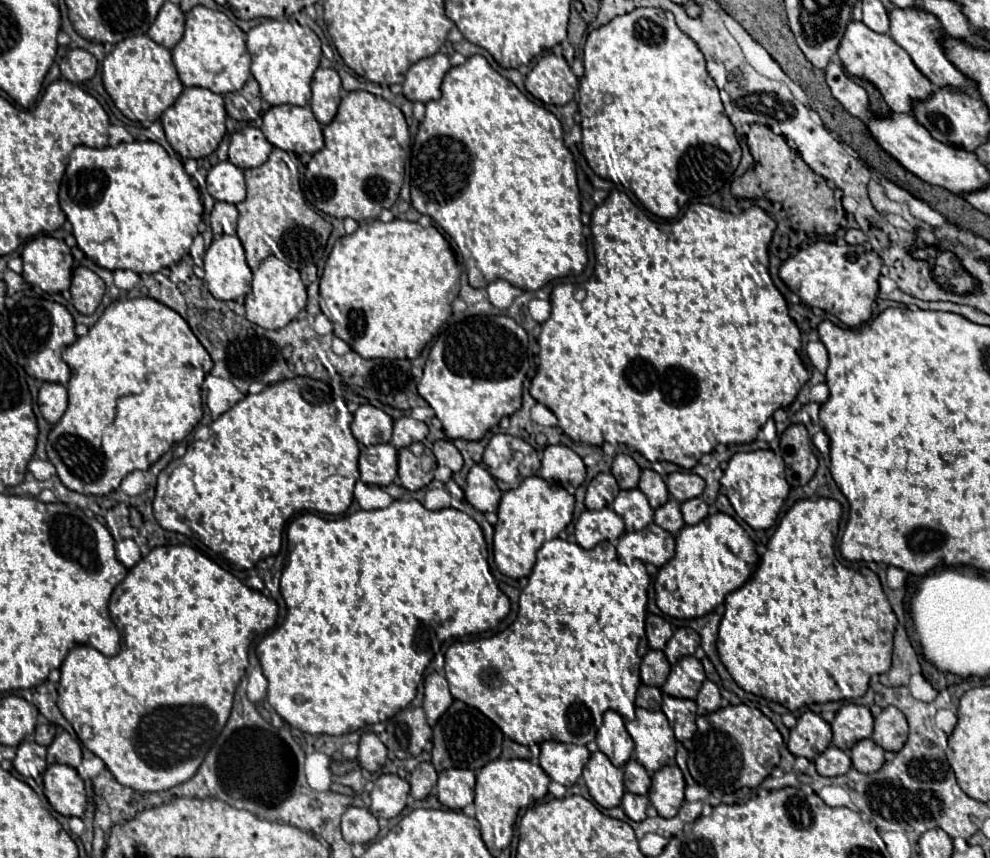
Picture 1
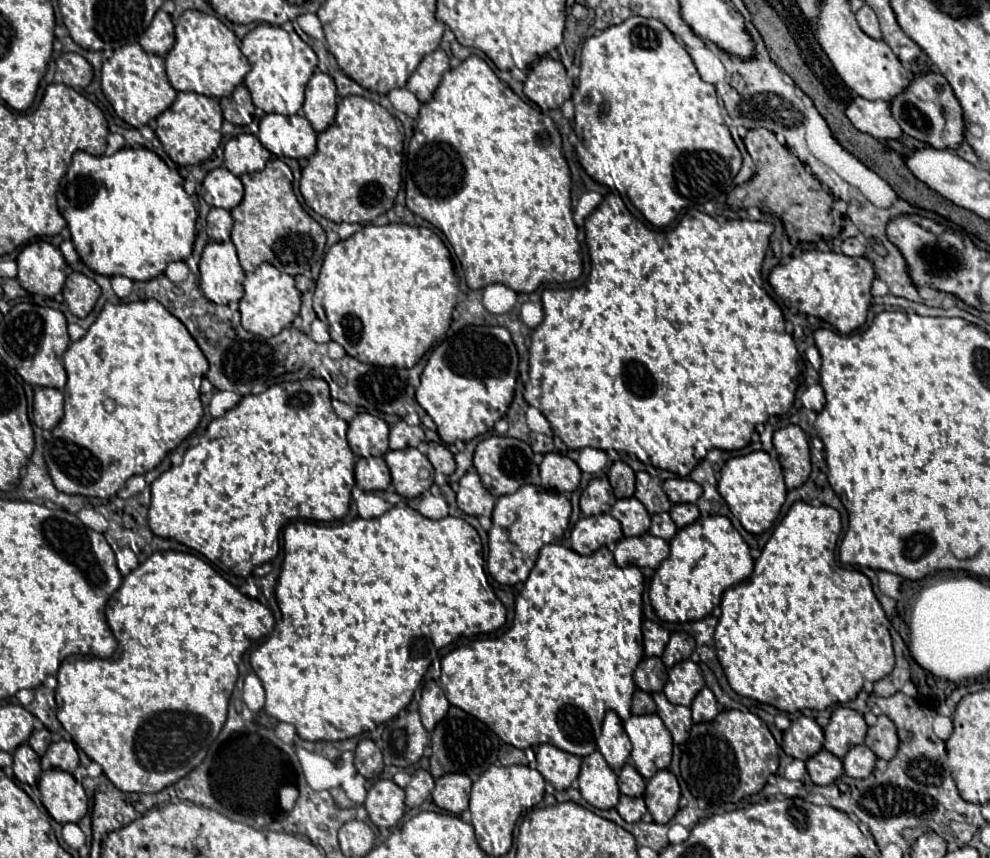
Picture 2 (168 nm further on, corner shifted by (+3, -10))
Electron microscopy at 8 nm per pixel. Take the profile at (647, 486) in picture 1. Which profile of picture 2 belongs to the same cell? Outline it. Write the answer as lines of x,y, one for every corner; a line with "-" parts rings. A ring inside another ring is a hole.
639,471
637,473
637,489
635,489
635,497
645,505
645,509
655,515
661,511
669,511
669,507
673,505
669,501
669,497
665,495
665,491
661,489
661,481
653,475
649,475
647,471

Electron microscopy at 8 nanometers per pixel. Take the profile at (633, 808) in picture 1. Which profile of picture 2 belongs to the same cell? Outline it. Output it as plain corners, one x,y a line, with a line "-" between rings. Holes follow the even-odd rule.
627,795
619,797
619,803
617,803
615,809
619,811
619,815
627,823
635,823
635,821
639,821
647,813
647,807
645,807
645,803
643,803
641,797
635,799
635,797
627,797

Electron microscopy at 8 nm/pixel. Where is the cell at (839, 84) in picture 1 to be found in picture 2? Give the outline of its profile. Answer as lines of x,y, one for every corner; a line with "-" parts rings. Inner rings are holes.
855,97
845,113
859,131
869,133
877,141
901,139
903,135
897,121
889,115
887,101
869,101
863,97

